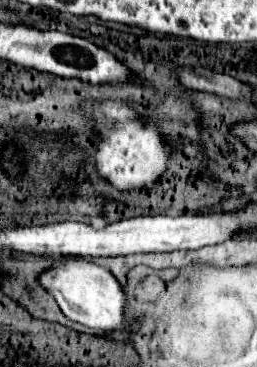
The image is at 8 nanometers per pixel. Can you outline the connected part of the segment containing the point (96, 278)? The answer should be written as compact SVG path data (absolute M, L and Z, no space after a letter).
M63 256L53 268L41 270L37 282L57 300L63 314L79 324L101 332L111 332L125 326L125 292L109 270L87 262L81 256Z

